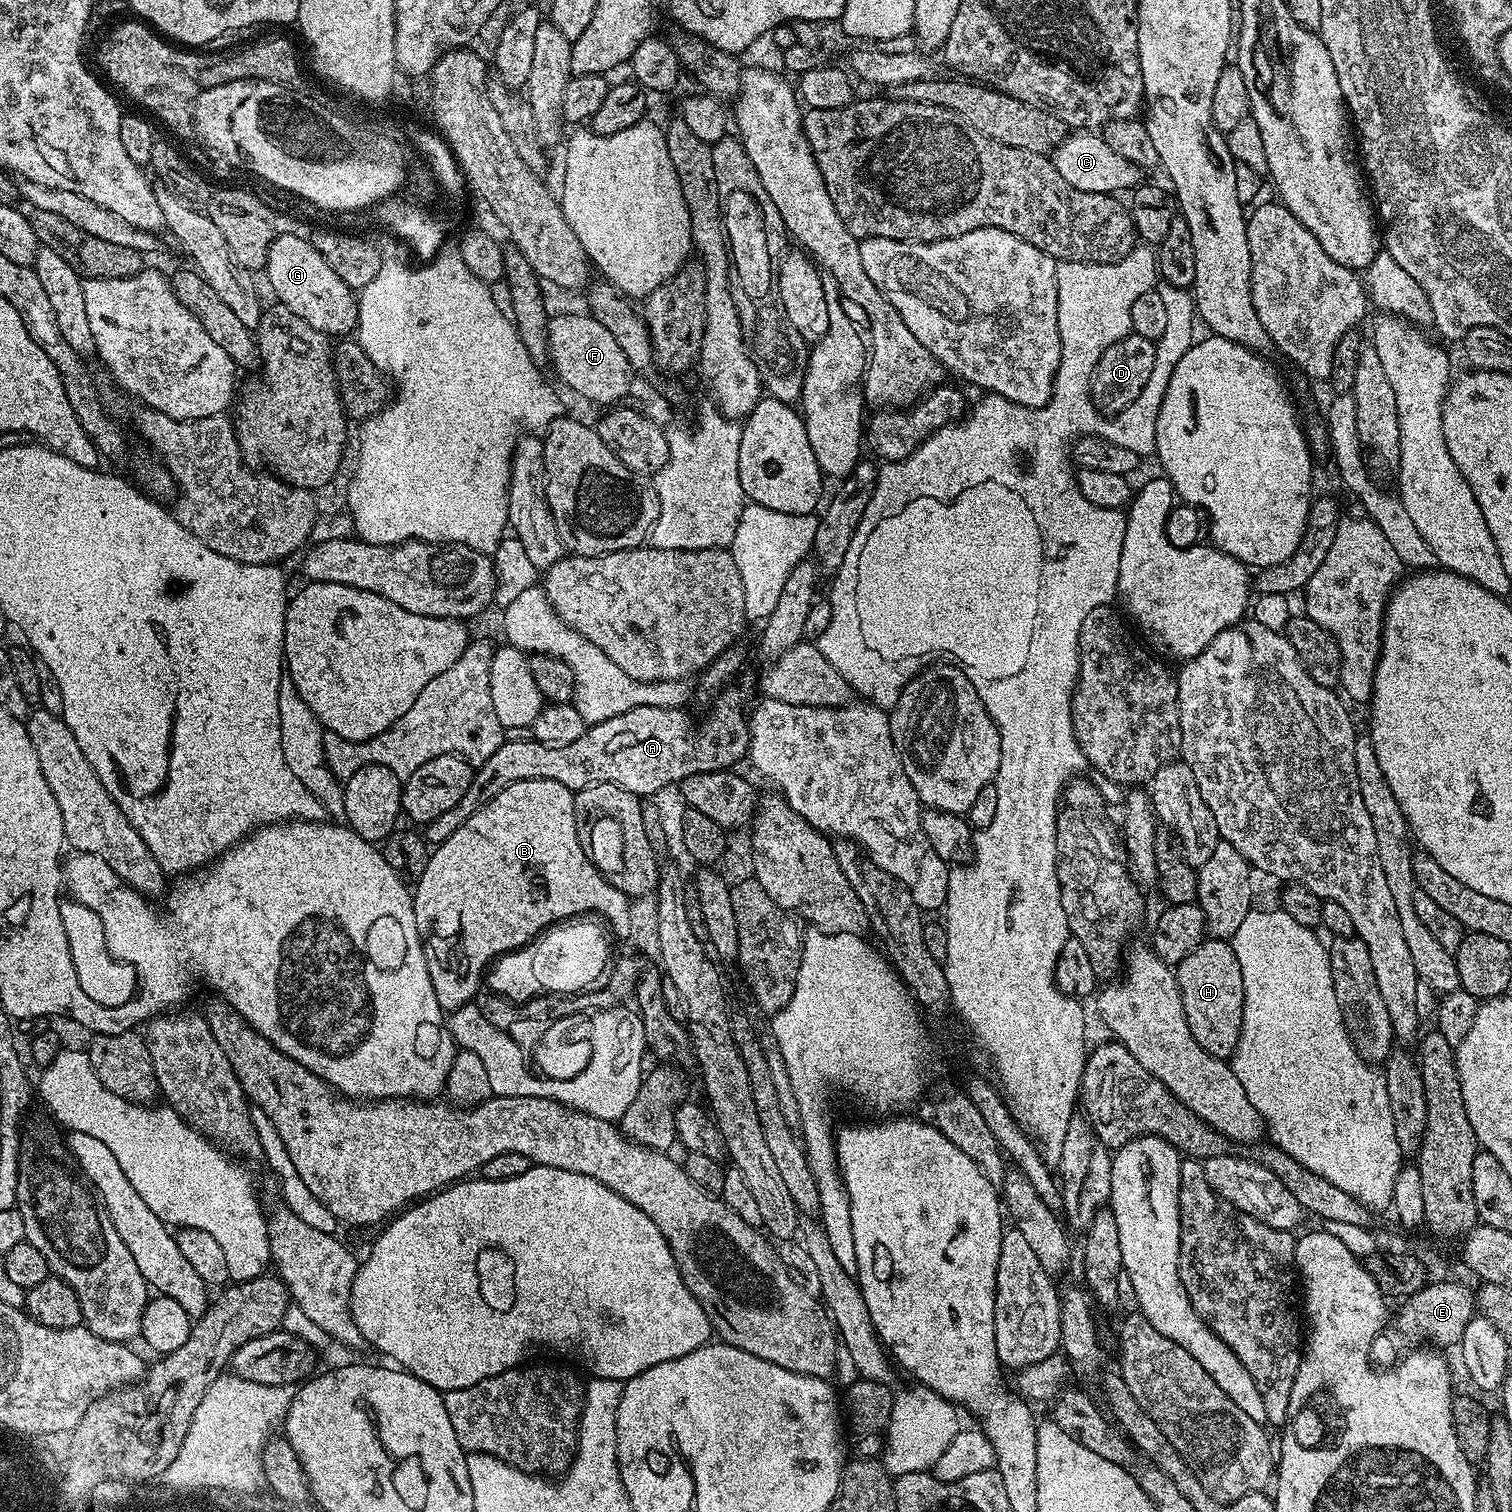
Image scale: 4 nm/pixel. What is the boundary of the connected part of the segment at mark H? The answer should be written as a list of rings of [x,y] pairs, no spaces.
[[[1215,938],[1205,939],[1182,962],[1175,965],[1176,981],[1182,994],[1182,1006],[1196,1041],[1210,1054],[1231,1057],[1240,1041],[1240,1027],[1244,1013],[1244,983],[1238,958],[1231,943]]]

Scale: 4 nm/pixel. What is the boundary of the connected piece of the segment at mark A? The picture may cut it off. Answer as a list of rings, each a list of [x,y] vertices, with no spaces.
[[[735,686],[725,688],[707,712],[700,732],[692,725],[684,708],[638,706],[626,710],[626,714],[606,718],[606,722],[587,725],[582,738],[567,746],[546,746],[531,738],[505,739],[498,750],[473,771],[466,794],[462,794],[450,810],[423,825],[422,835],[432,846],[446,842],[470,814],[502,794],[506,786],[514,786],[514,782],[549,780],[562,782],[562,786],[573,790],[589,788],[591,784],[616,784],[633,796],[643,798],[699,772],[731,769],[748,755],[748,716],[739,690]]]

